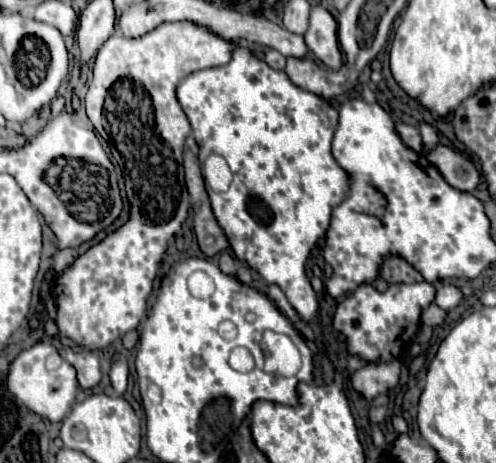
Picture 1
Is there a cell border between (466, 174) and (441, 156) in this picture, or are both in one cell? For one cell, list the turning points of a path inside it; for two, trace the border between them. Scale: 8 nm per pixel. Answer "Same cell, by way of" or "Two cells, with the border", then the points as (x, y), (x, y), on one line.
Same cell, by way of (456, 163)

